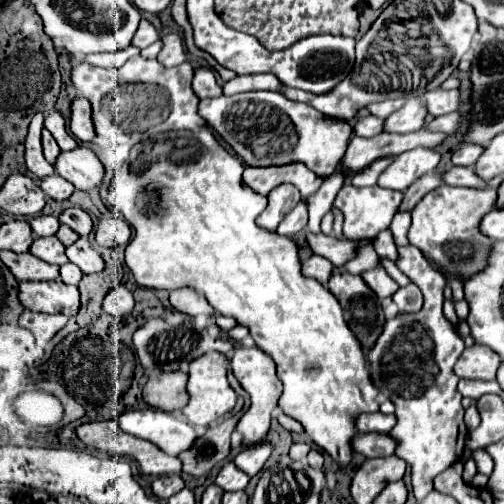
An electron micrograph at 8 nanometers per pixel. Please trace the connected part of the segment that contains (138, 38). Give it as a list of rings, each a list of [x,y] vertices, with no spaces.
[[[142,19],[142,21],[140,21],[138,31],[136,31],[134,39],[132,39],[132,45],[134,45],[134,47],[138,47],[138,49],[144,49],[144,47],[152,45],[158,37],[160,37],[160,35],[158,35],[158,31],[154,29],[154,25],[152,25],[150,21]]]

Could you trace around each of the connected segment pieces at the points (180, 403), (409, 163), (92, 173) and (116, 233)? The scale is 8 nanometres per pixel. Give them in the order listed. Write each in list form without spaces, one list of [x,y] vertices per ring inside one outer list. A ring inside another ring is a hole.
[[[170,371],[162,373],[158,379],[150,379],[142,391],[142,397],[148,405],[162,411],[176,411],[188,403],[186,391],[188,373]]]
[[[418,147],[418,149],[406,151],[404,155],[398,155],[394,163],[380,175],[378,185],[404,191],[422,175],[434,171],[438,163],[440,163],[440,153],[434,149]]]
[[[76,147],[72,151],[62,151],[62,155],[56,157],[54,169],[60,177],[72,181],[76,189],[90,191],[102,183],[104,177],[104,165],[88,147]]]
[[[102,217],[98,221],[98,229],[96,229],[96,241],[98,245],[102,247],[110,247],[110,249],[116,249],[120,245],[126,245],[128,239],[130,239],[130,225],[120,217]]]

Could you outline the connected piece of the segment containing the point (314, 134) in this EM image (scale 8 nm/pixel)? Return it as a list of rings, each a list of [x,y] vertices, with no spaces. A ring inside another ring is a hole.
[[[250,91],[250,93],[236,93],[232,97],[220,95],[214,99],[202,99],[200,101],[200,115],[204,121],[214,127],[226,143],[232,145],[232,149],[244,159],[248,167],[272,167],[272,165],[288,165],[288,163],[304,163],[310,171],[314,171],[318,177],[330,177],[340,159],[346,153],[348,141],[352,137],[352,127],[342,119],[332,119],[316,111],[314,107],[306,103],[296,103],[286,99],[282,93],[274,91]]]

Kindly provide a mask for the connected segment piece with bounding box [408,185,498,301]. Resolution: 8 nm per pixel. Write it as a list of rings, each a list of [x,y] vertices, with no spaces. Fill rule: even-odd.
[[[444,185],[436,191],[424,195],[424,199],[412,209],[412,227],[408,233],[408,241],[418,247],[424,255],[428,255],[428,263],[432,269],[440,269],[448,275],[458,275],[462,279],[450,279],[448,285],[452,287],[454,301],[464,299],[464,279],[472,277],[484,267],[488,267],[488,255],[492,253],[492,239],[482,235],[480,221],[482,217],[494,209],[496,205],[496,191],[494,189],[466,189],[466,187],[452,187]]]

